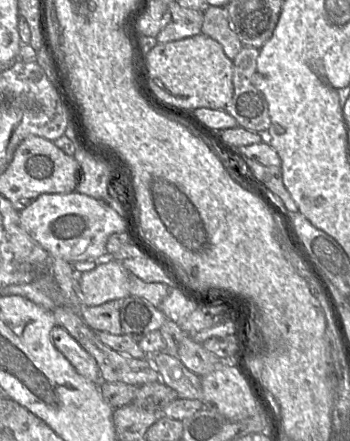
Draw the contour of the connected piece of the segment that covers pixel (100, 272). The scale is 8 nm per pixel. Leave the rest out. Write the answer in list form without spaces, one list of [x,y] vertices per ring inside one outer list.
[[[107,258],[90,271],[79,274],[82,304],[102,305],[130,296],[128,271],[120,261]]]

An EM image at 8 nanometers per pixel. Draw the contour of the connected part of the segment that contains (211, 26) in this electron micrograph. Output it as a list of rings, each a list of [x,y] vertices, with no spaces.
[[[209,5],[204,11],[201,33],[218,41],[228,58],[235,59],[243,48],[241,41],[232,29],[225,7]]]

